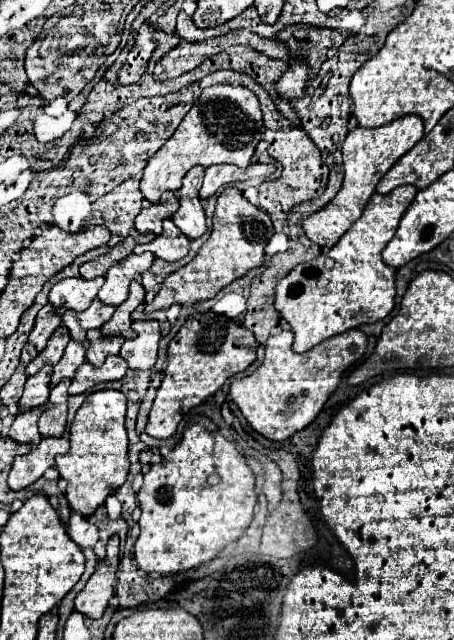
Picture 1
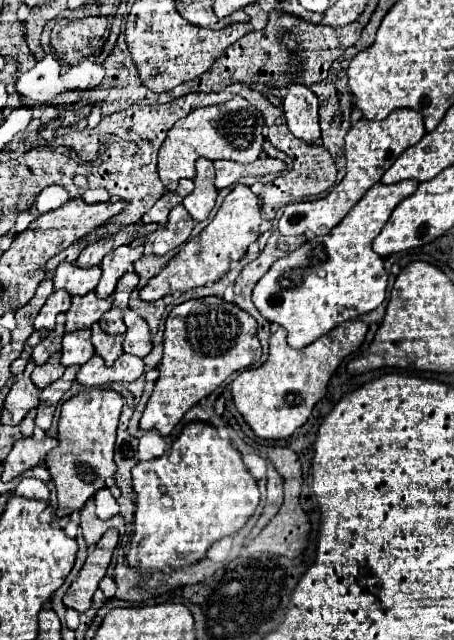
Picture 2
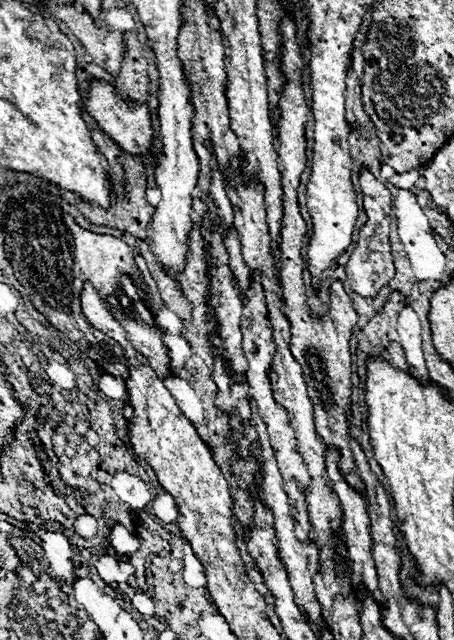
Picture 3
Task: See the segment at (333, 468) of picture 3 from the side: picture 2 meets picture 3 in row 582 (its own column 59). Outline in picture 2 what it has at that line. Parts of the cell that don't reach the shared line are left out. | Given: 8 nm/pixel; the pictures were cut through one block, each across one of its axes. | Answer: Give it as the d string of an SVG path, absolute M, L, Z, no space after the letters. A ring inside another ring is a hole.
M52 354L46 364L36 366L32 372L32 382L42 390L56 382L64 374L64 366L60 364L60 354Z

